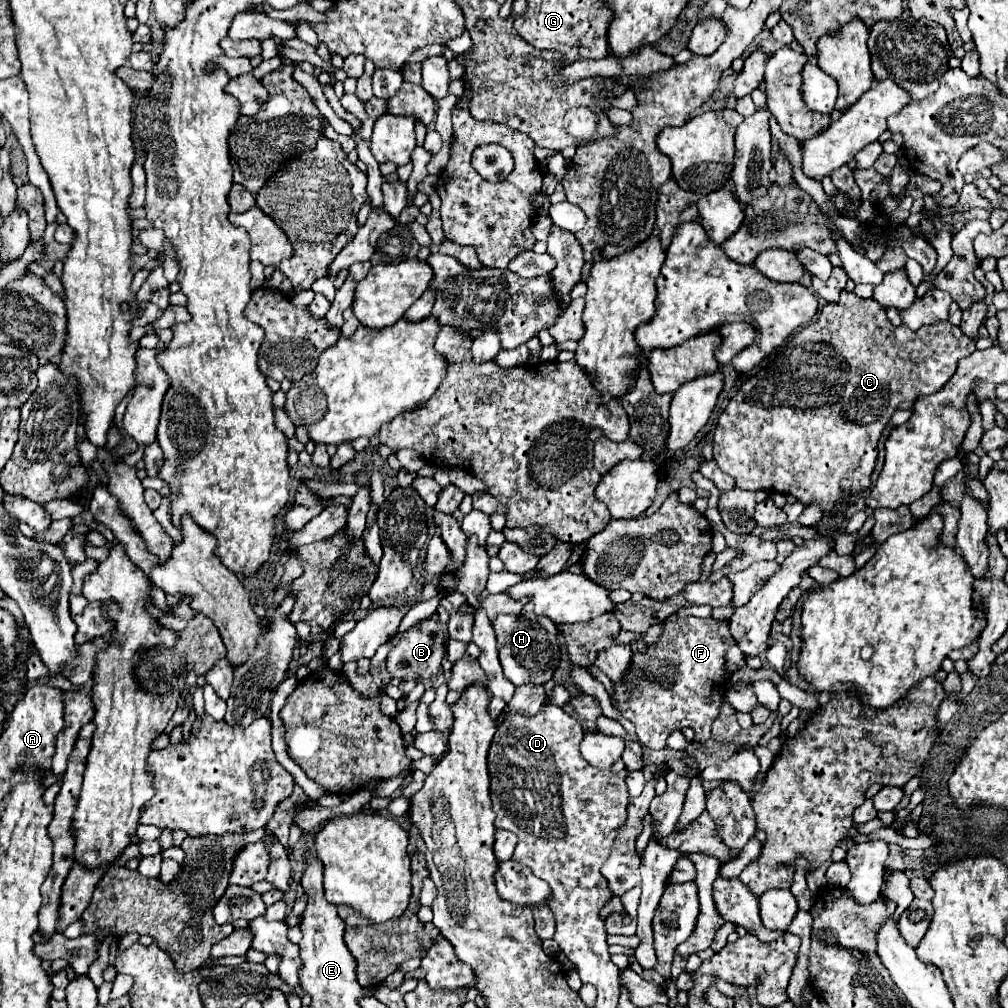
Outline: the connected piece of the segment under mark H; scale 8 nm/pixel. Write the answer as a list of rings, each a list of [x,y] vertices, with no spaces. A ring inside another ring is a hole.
[[[500,615],[494,623],[494,631],[498,635],[498,651],[500,651],[500,663],[504,669],[504,677],[512,681],[516,687],[534,683],[542,685],[546,683],[554,669],[558,667],[558,651],[560,643],[556,637],[556,625],[548,621],[546,617],[526,617],[526,615]]]

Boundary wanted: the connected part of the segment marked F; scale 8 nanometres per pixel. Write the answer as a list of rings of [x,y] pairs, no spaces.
[[[672,614],[666,619],[662,639],[648,649],[648,659],[640,653],[634,653],[632,671],[626,683],[616,683],[616,707],[620,713],[636,725],[638,741],[650,749],[662,749],[668,735],[676,729],[692,727],[696,731],[694,741],[708,741],[710,739],[710,725],[716,721],[720,713],[720,705],[724,701],[722,695],[712,695],[714,687],[726,685],[726,651],[736,645],[728,621],[716,621],[712,617],[696,618],[688,616],[686,619]]]

